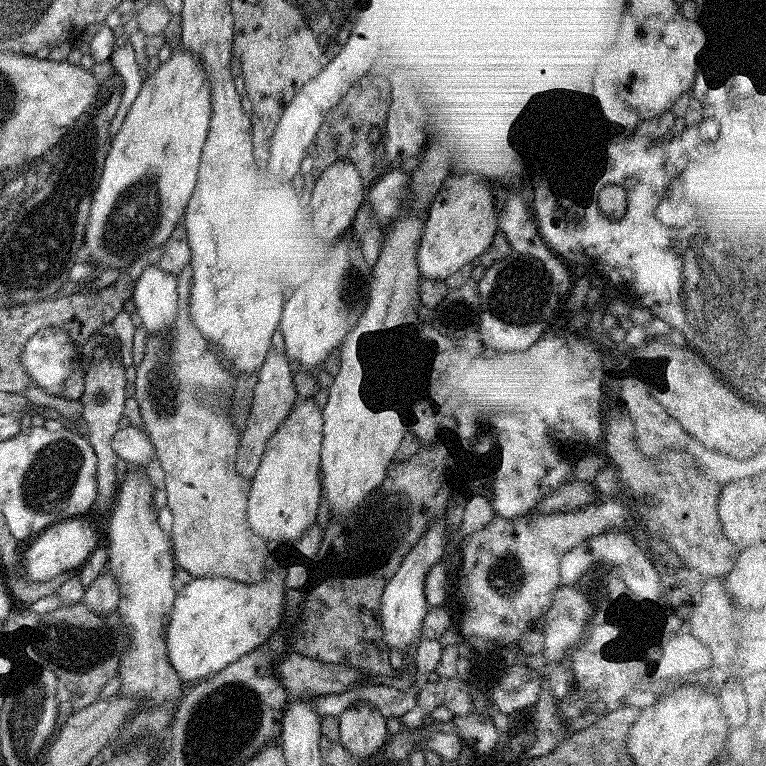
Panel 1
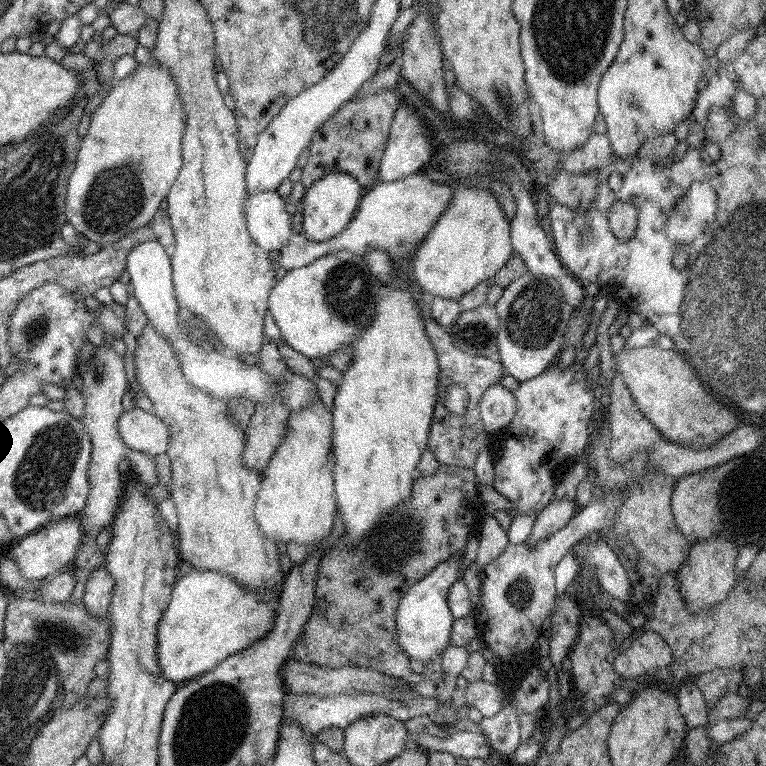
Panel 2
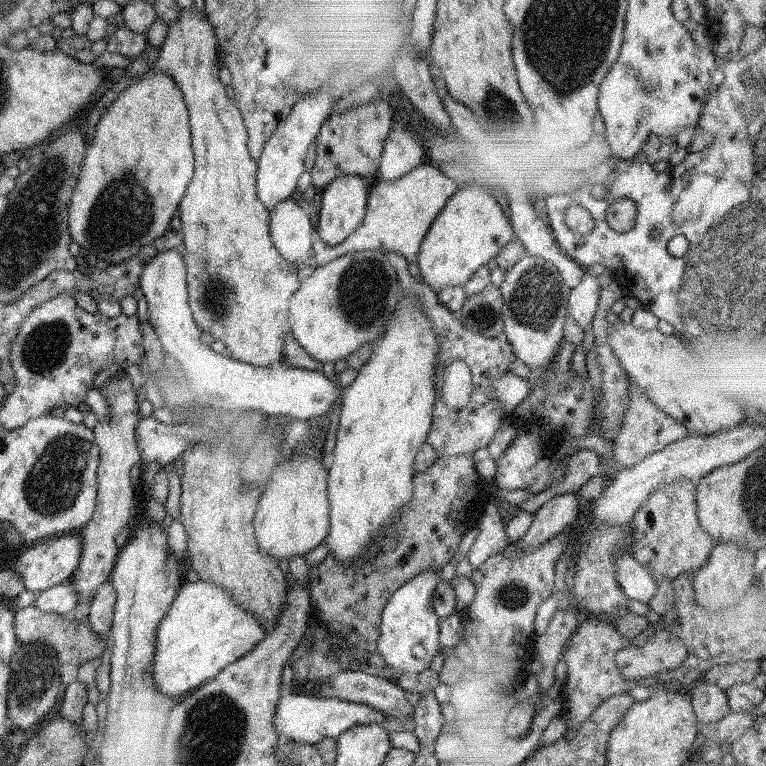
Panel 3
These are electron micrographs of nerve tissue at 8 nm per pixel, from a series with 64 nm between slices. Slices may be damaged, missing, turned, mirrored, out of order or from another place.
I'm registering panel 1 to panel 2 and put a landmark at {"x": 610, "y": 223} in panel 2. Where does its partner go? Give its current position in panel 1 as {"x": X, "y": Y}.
{"x": 599, "y": 206}

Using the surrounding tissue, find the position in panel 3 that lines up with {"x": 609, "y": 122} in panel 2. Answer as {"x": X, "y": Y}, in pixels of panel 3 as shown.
{"x": 609, "y": 123}

